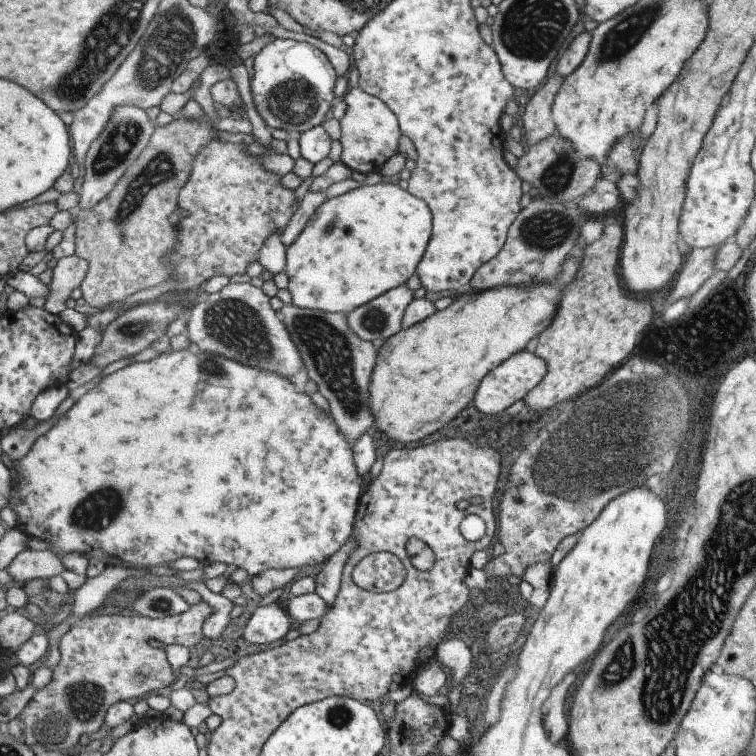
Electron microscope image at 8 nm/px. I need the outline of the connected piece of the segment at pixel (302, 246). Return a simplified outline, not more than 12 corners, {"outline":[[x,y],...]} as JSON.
{"outline":[[397,184],[325,202],[287,252],[293,304],[399,288],[431,210]]}

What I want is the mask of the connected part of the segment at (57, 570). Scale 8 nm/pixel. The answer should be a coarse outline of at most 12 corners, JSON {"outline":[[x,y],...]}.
{"outline":[[25,550],[7,570],[19,584],[69,568],[53,552]]}

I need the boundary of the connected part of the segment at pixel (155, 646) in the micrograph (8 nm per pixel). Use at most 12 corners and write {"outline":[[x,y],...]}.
{"outline":[[213,606],[87,616],[61,642],[23,740],[67,752],[109,710],[177,680]]}

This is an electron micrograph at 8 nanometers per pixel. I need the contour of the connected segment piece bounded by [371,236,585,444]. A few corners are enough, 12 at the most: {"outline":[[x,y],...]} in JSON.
{"outline":[[553,284],[463,292],[389,338],[375,434],[413,444],[551,324]]}

